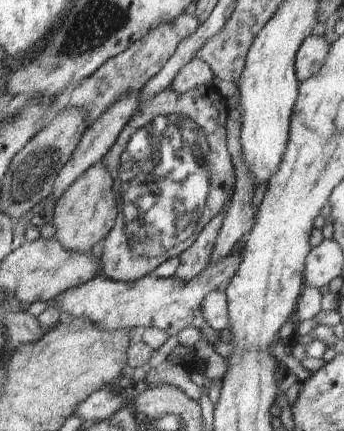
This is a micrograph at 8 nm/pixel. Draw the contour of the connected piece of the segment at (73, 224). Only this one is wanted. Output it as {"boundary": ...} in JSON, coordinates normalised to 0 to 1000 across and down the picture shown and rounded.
{"boundary":[[[305,378],[270,383],[172,462],[157,480],[157,552],[201,582],[259,587],[288,559],[308,555],[340,508],[340,476],[328,448],[328,411]]]}

